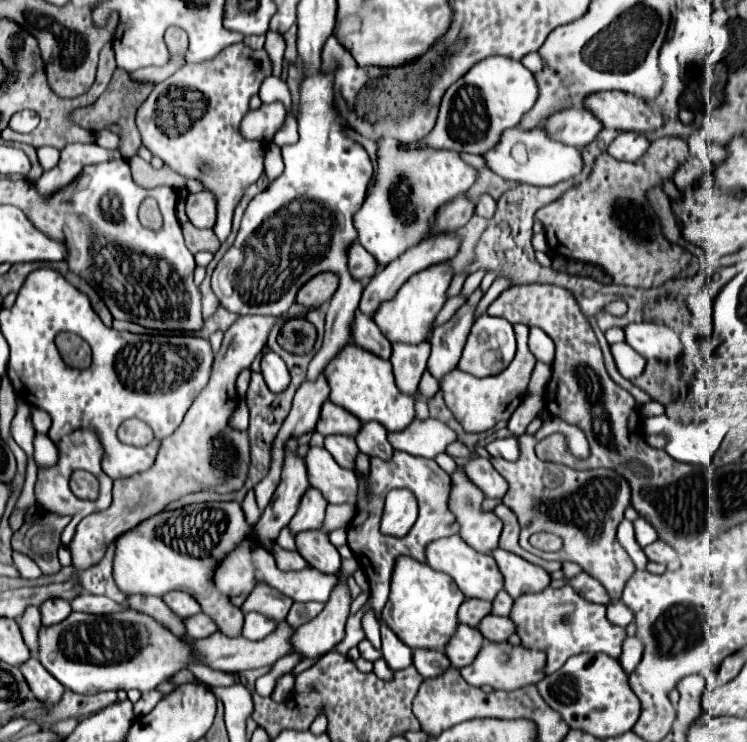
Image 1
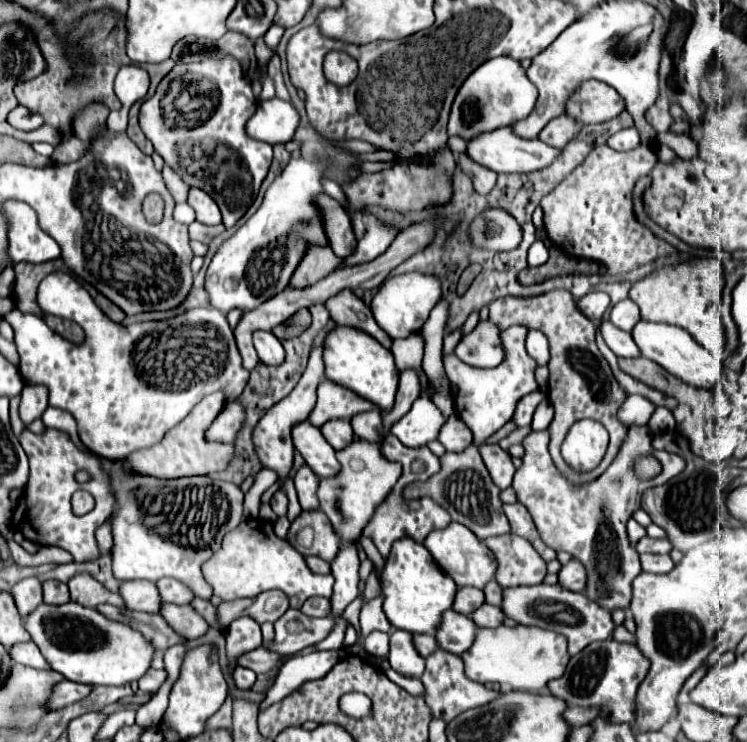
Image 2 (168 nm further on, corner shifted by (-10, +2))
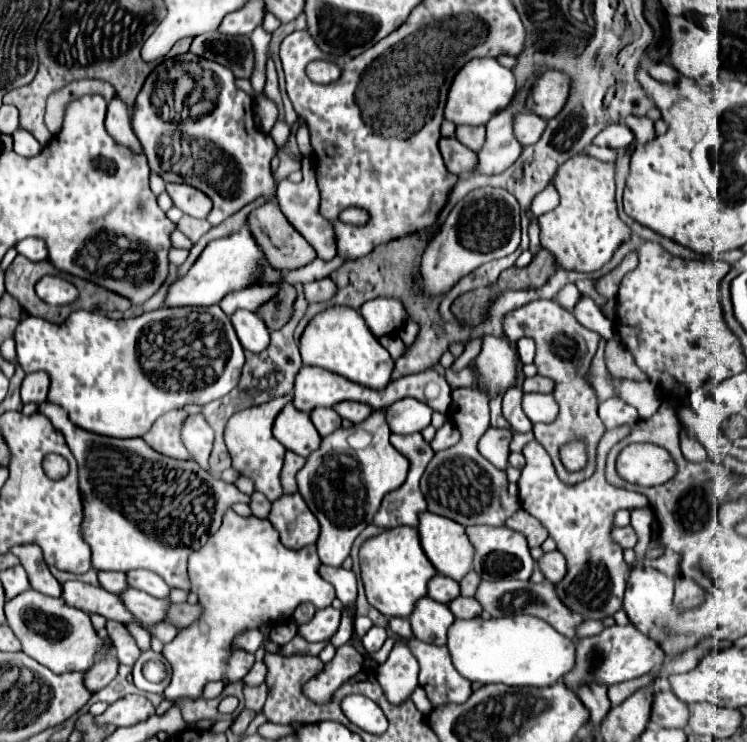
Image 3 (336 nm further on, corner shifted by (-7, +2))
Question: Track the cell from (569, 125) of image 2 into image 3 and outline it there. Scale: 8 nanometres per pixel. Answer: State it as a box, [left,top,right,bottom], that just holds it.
[514,112,546,146]

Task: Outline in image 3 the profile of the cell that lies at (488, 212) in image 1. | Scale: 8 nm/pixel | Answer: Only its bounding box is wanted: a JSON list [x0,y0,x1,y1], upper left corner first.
[440,138,478,176]

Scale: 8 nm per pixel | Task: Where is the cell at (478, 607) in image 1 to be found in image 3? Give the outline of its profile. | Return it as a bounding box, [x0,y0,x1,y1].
[428,574,460,604]

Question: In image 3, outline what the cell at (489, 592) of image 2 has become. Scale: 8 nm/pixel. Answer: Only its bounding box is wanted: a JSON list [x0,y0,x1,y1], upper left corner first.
[460,572,480,596]

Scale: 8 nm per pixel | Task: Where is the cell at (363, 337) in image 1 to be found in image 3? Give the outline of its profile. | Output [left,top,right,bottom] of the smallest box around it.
[304,278,338,304]

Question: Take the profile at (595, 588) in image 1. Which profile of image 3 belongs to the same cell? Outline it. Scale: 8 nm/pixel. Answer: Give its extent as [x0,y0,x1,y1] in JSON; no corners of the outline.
[538,550,568,584]

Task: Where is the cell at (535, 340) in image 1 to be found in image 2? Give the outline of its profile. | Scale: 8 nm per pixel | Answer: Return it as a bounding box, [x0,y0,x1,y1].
[525,330,549,364]

